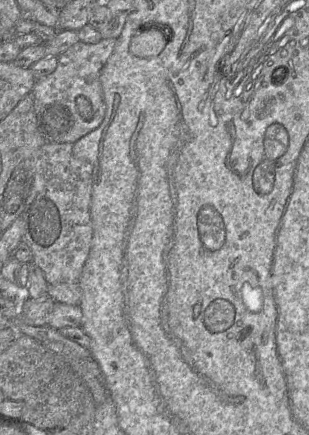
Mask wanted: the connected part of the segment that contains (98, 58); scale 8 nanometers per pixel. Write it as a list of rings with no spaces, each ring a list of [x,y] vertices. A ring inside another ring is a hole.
[[[102,38],[95,44],[78,41],[57,57],[57,67],[50,75],[36,80],[30,94],[34,100],[39,130],[47,143],[74,144],[101,125],[105,117],[106,105],[103,99],[100,74],[112,55],[116,42],[116,39],[111,38]],[[78,97],[84,97],[90,102],[91,119],[84,118],[77,109]]]

